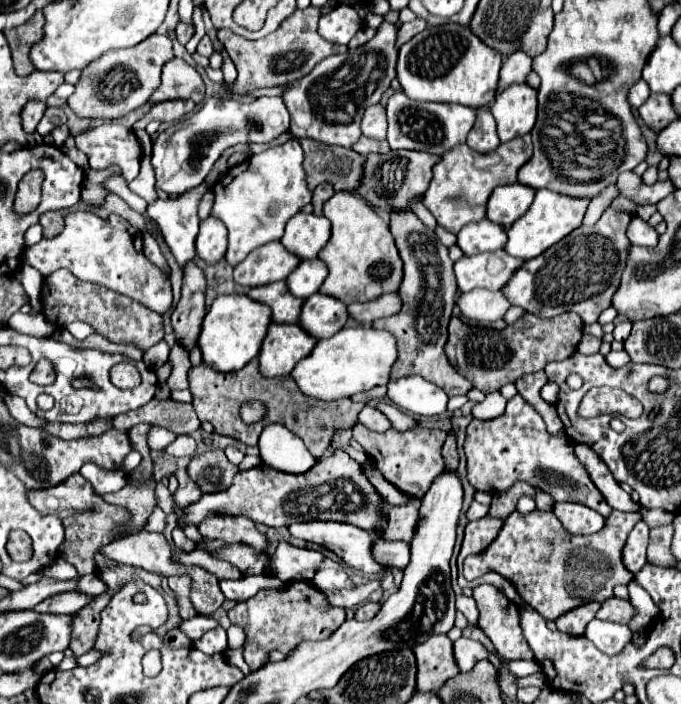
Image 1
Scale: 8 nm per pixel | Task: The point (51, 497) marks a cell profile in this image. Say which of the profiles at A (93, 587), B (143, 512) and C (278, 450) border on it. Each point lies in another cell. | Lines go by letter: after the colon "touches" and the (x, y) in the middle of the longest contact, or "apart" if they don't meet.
A: touches (86, 574)
B: touches (120, 507)
C: apart

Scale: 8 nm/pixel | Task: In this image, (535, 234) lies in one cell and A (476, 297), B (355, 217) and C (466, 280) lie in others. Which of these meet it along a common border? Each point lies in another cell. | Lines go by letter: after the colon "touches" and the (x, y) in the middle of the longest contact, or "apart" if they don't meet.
A: apart
B: apart
C: touches (513, 255)

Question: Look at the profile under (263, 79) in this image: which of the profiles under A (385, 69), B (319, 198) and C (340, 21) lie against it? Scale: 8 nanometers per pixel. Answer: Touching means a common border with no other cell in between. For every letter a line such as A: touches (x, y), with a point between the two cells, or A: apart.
A: touches (315, 65)
B: apart
C: touches (326, 39)

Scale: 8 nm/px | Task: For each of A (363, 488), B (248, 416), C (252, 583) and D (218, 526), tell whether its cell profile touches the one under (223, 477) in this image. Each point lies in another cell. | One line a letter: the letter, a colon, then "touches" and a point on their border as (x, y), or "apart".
A: touches (226, 488)
B: apart
C: apart
D: apart

